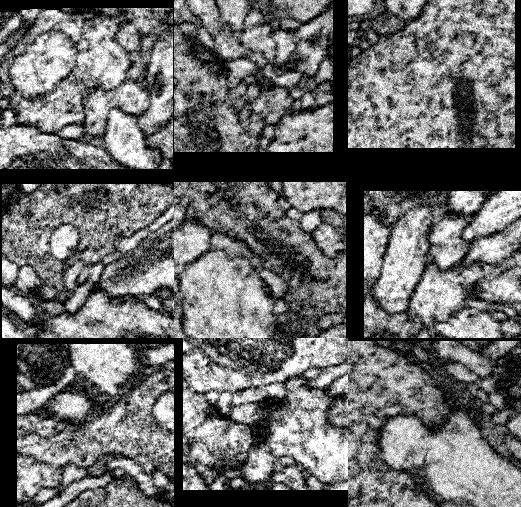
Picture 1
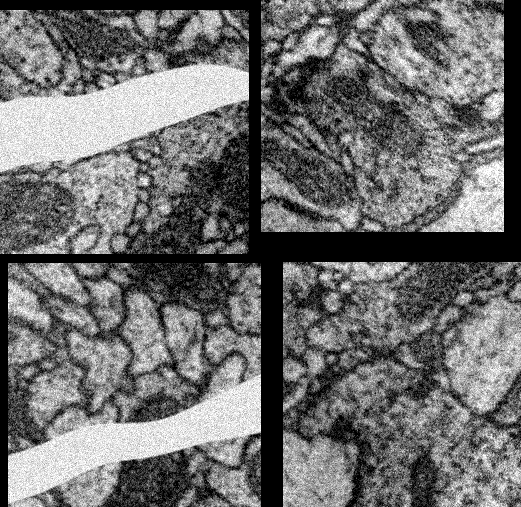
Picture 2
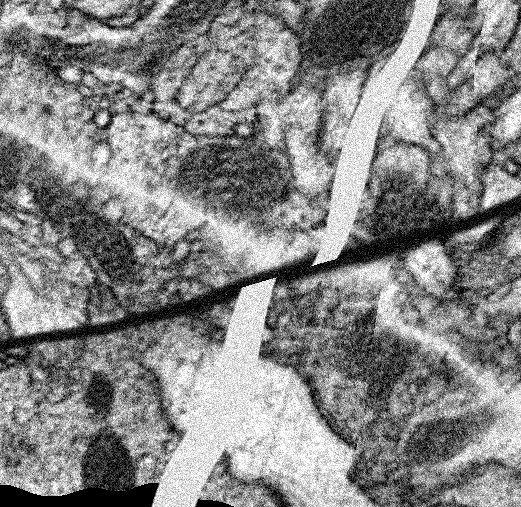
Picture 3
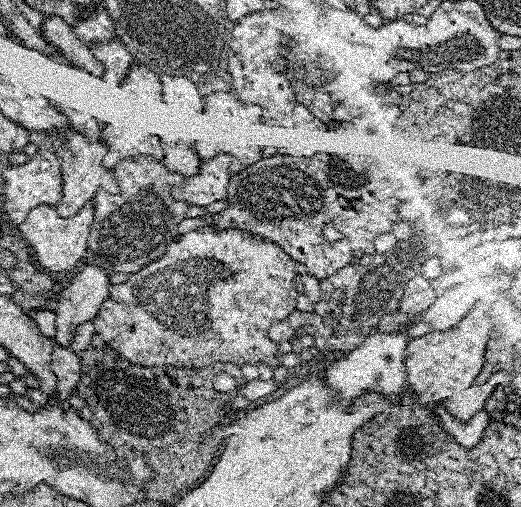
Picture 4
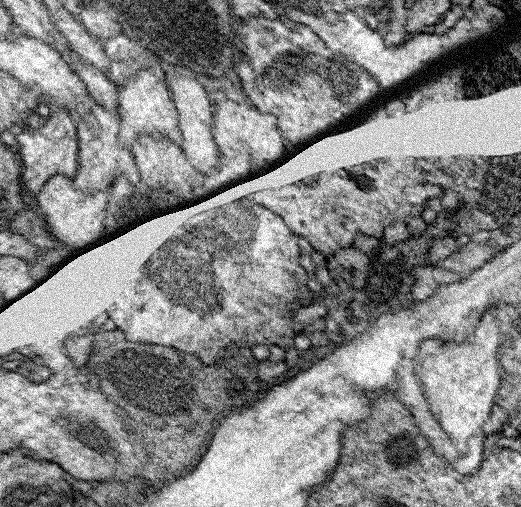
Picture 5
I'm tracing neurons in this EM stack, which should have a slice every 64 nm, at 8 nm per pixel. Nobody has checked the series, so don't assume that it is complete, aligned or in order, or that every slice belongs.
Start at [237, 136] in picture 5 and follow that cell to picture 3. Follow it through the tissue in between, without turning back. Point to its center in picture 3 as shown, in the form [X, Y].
[303, 107]

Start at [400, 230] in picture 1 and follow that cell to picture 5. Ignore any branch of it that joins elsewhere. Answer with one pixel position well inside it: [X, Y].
[145, 105]

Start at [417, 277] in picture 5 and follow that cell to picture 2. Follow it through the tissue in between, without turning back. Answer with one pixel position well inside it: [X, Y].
[451, 315]

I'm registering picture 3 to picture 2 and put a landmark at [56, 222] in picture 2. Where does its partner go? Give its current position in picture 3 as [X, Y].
[194, 189]

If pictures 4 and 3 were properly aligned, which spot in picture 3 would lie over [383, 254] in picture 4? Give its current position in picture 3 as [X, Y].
[111, 226]

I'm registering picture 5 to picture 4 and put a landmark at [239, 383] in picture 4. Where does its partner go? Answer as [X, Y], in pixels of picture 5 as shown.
[250, 361]

